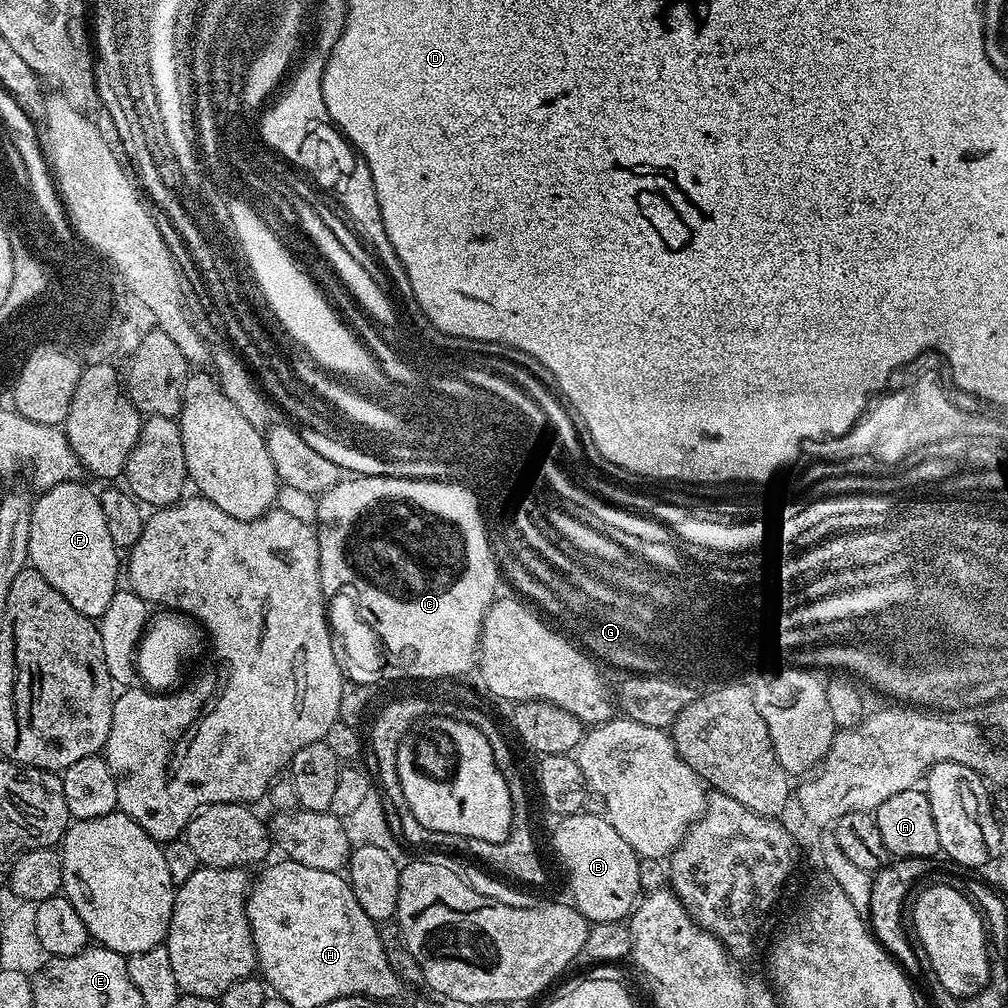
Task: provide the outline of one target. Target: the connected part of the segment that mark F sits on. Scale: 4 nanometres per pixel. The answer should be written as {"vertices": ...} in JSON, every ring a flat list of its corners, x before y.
{"vertices":[[69,482,53,488,45,488,35,497,30,522,30,546,28,559,31,567,42,574,74,610,83,616,98,618,110,606,110,598,118,590,116,579,122,576,122,556,110,538,110,530,106,530,106,517,102,515,99,495,84,485,84,482]]}

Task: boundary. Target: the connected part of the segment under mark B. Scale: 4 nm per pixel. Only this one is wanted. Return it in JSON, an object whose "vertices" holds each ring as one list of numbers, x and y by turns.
{"vertices":[[581,810,573,816,565,816,560,825,552,832,552,848,560,859,562,867,568,871,568,888,572,891,571,903,592,924,602,922,623,921,638,903,640,892,641,857,626,843,622,834,614,830,614,826,603,815,595,816,589,810]]}

